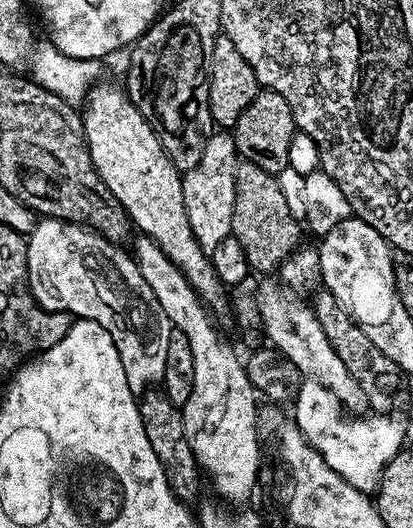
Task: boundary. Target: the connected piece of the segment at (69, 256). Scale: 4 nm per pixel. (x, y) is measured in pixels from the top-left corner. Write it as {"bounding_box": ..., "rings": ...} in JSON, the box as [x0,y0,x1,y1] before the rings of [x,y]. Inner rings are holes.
{"bounding_box":[26,218,173,396],"rings":[[[40,218],[26,240],[27,288],[35,302],[47,311],[66,311],[75,319],[97,321],[97,325],[113,337],[113,345],[117,345],[117,353],[121,353],[121,365],[125,365],[129,389],[135,396],[142,395],[149,385],[162,384],[165,356],[169,354],[169,333],[173,328],[165,309],[161,309],[161,301],[153,297],[153,289],[149,289],[145,277],[141,277],[135,259],[128,252],[126,255],[122,246],[110,243],[96,231],[60,219]]]}

